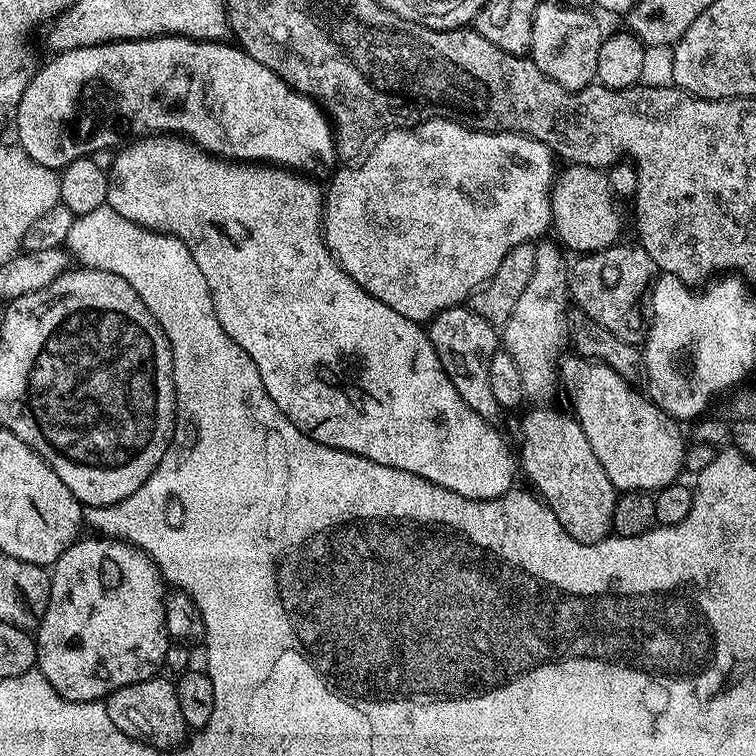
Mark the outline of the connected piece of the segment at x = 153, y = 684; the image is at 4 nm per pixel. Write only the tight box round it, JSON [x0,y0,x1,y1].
[106,674,190,750]

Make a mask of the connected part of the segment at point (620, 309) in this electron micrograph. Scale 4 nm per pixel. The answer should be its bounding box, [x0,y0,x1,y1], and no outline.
[570,243,658,345]

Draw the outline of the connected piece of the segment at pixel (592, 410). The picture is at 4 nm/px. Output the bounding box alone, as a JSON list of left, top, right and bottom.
[558,354,686,492]

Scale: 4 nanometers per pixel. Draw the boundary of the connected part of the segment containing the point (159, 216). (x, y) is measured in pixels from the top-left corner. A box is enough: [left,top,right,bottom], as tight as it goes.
[107,138,518,500]

